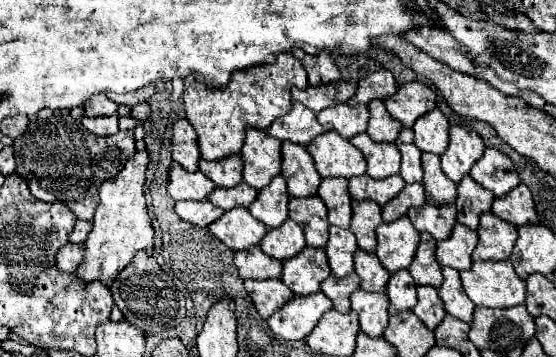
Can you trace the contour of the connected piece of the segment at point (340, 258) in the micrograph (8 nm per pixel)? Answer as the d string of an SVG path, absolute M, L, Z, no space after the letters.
M337 226L329 228L329 242L327 242L327 258L331 272L335 276L347 276L355 268L353 254L359 250L355 234L351 230L343 230Z

